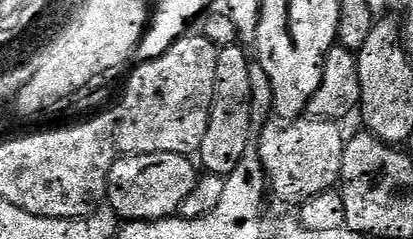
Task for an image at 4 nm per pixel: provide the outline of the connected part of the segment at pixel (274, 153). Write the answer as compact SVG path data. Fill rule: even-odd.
M303 117L291 120L288 124L278 125L266 124L256 137L255 147L260 157L261 165L266 173L266 180L271 194L286 205L300 207L311 199L317 198L324 192L333 190L338 184L340 167L342 166L343 149L346 135L342 133L342 125L335 120L315 119Z

